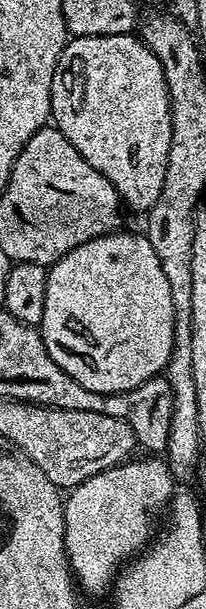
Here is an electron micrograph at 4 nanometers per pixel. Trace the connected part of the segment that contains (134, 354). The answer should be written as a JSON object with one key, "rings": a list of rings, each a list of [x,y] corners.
{"rings":[[[124,229],[110,231],[107,235],[93,237],[69,249],[65,257],[61,257],[47,268],[47,284],[45,285],[45,313],[39,322],[38,329],[45,341],[45,349],[49,349],[49,357],[73,377],[73,381],[80,383],[85,389],[93,393],[121,393],[149,381],[154,375],[163,375],[167,363],[171,360],[173,345],[175,344],[175,310],[173,297],[169,294],[169,281],[165,281],[165,273],[161,269],[161,261],[157,261],[157,253],[153,253],[153,245],[149,245],[146,234],[130,235]]]}

